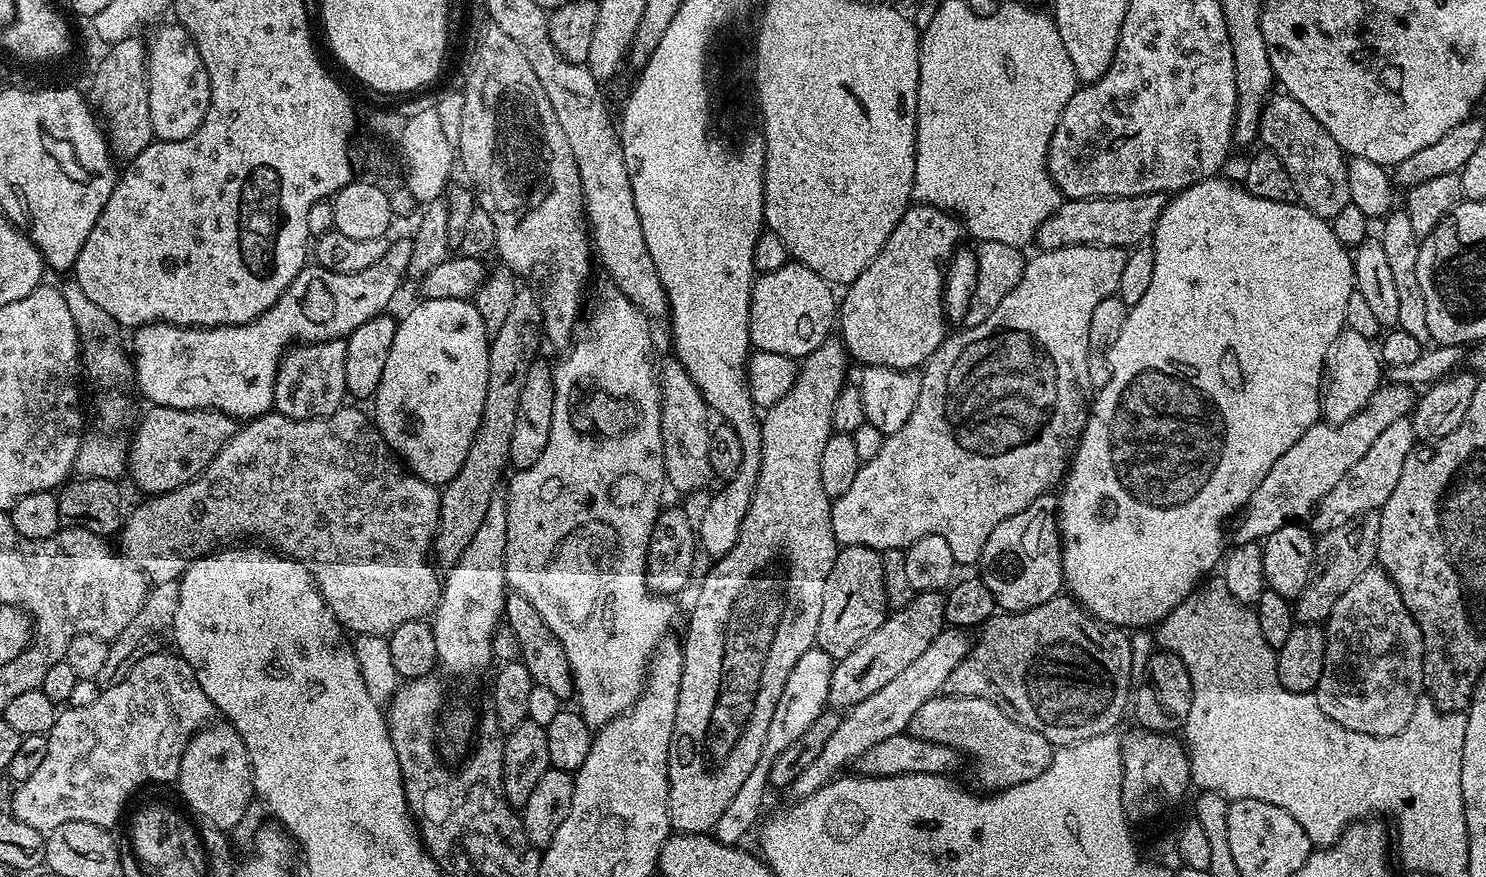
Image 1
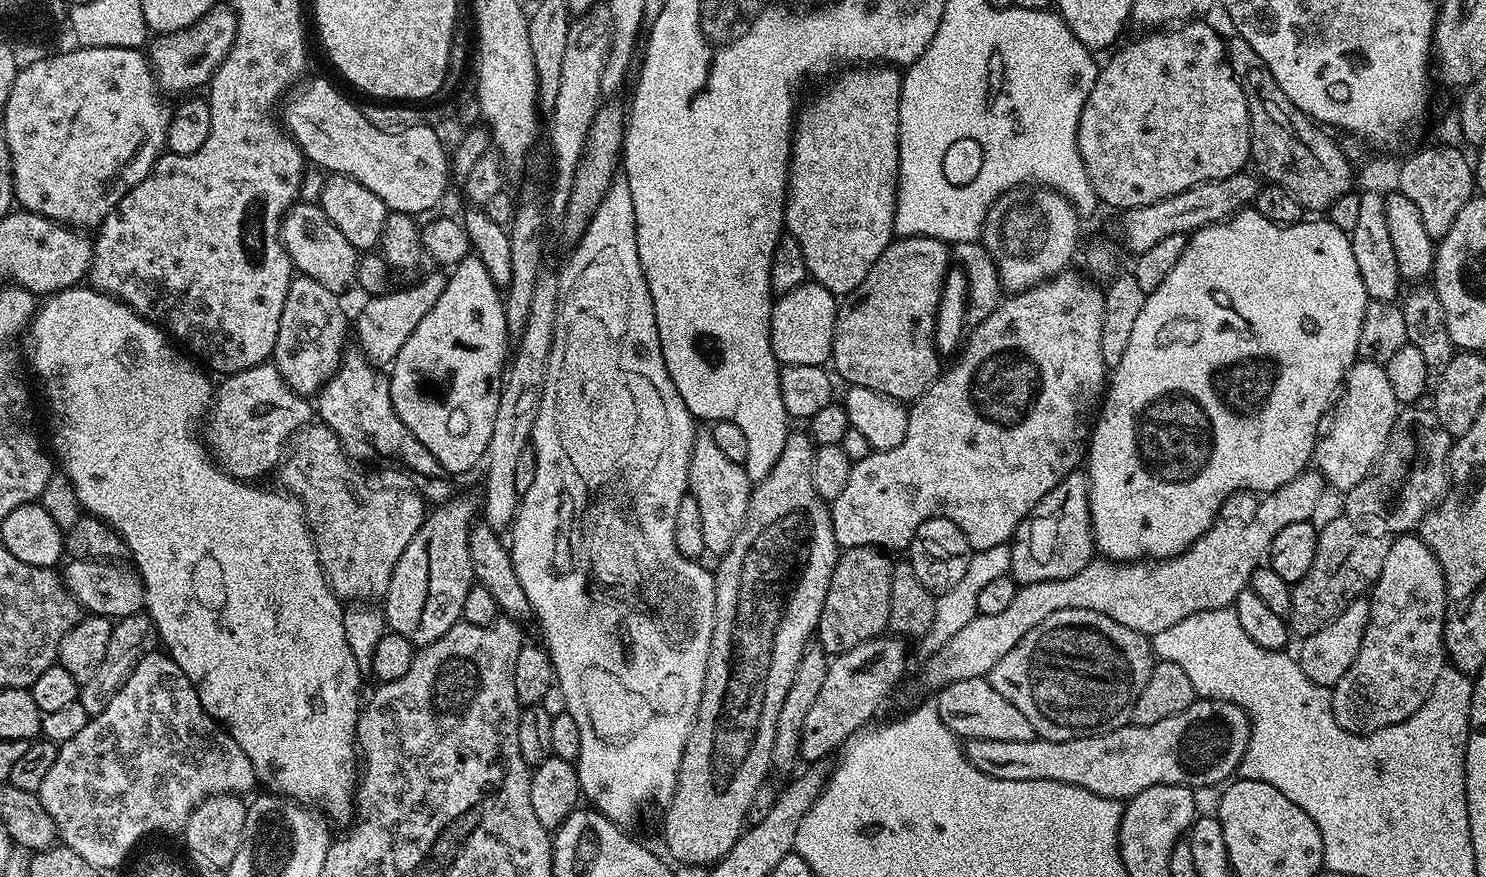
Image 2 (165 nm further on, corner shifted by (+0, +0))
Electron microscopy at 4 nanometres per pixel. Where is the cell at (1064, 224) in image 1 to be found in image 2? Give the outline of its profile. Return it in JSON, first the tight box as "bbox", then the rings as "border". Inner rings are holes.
{"bbox":[1119,170,1262,254],"border":[[[1241,170],[1230,178],[1195,184],[1182,190],[1182,194],[1170,194],[1170,198],[1162,198],[1150,206],[1123,209],[1119,213],[1121,240],[1119,243],[1121,245],[1124,243],[1132,254],[1139,254],[1150,250],[1154,242],[1170,238],[1170,234],[1191,234],[1220,220],[1227,220],[1241,208],[1251,205],[1262,187],[1261,181],[1251,171],[1249,172]]]}

